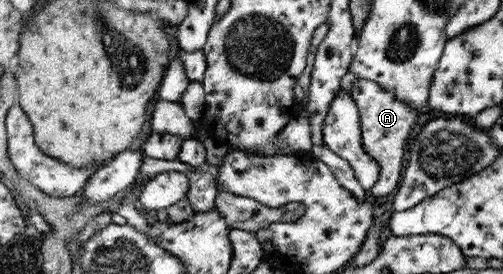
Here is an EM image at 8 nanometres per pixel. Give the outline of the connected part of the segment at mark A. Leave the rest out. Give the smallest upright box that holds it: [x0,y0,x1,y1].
[349,79,417,198]

